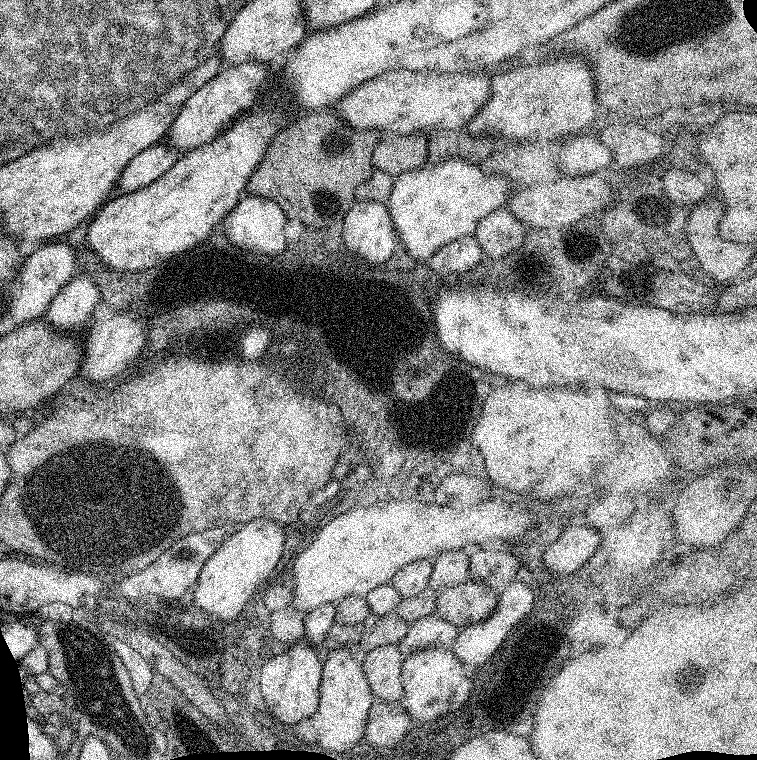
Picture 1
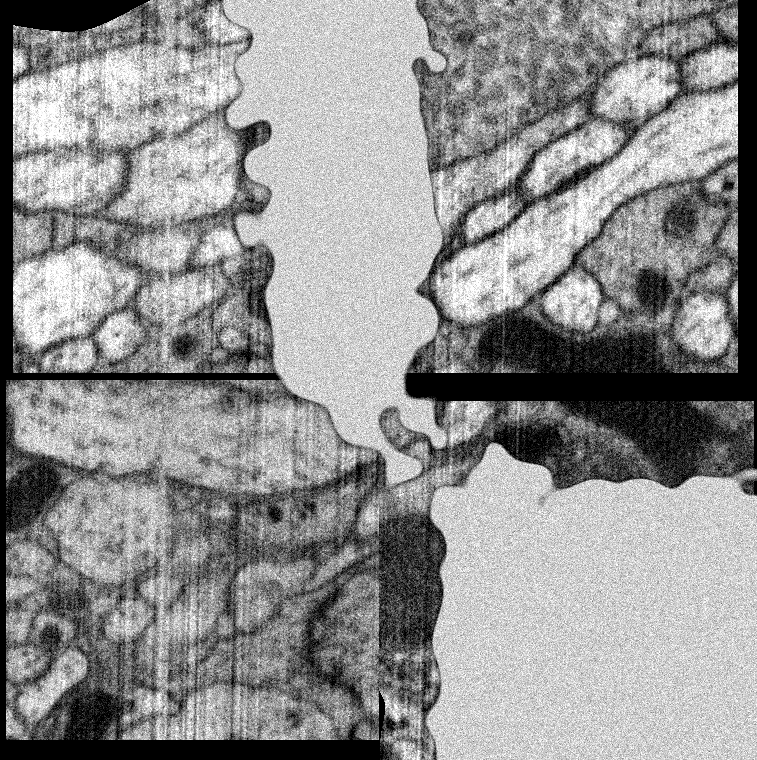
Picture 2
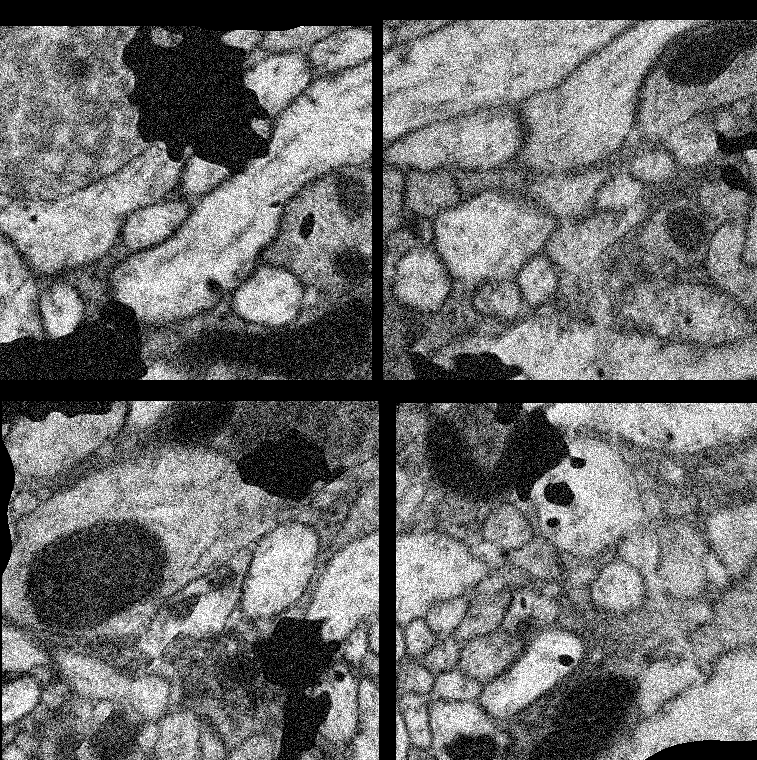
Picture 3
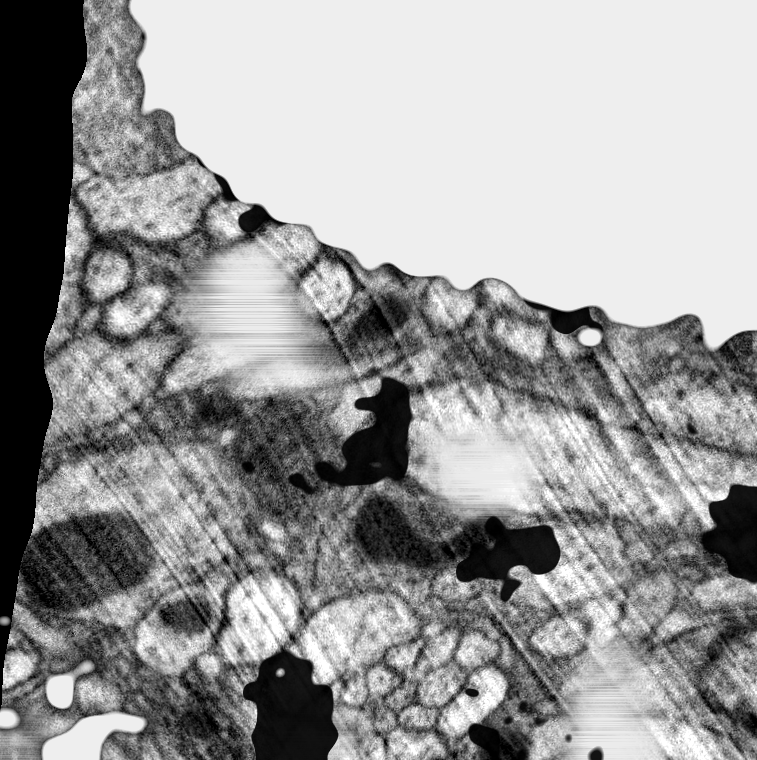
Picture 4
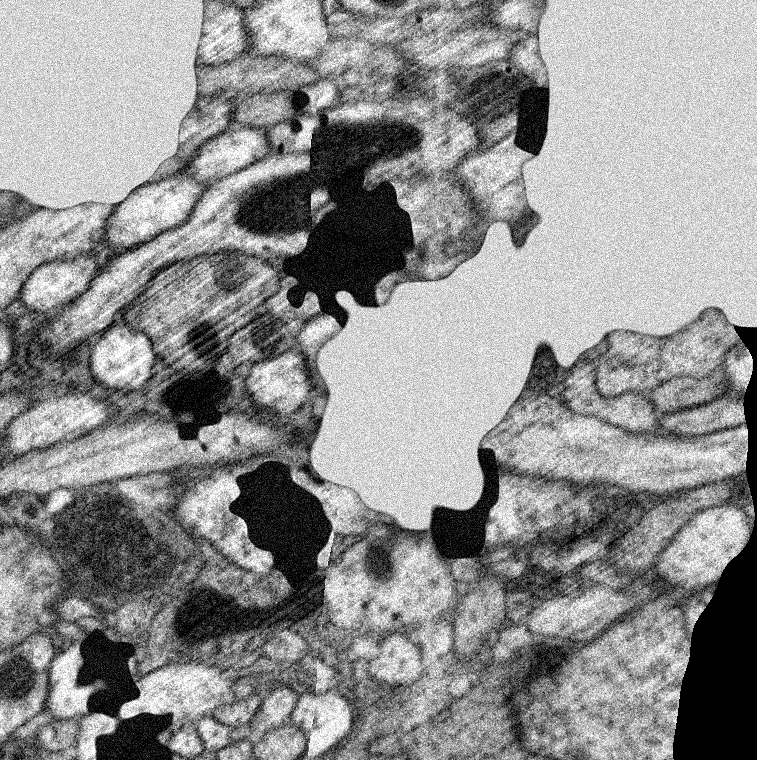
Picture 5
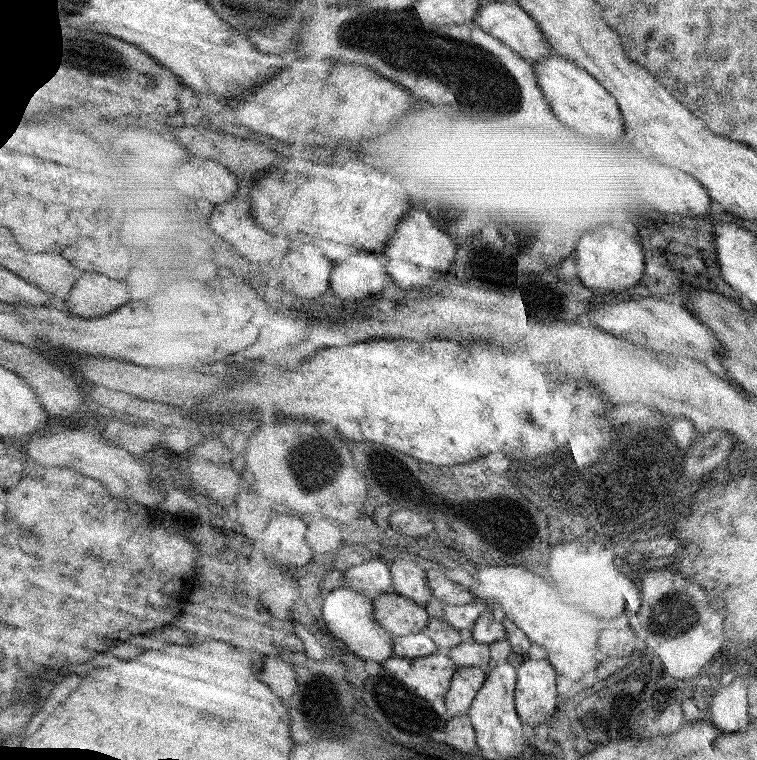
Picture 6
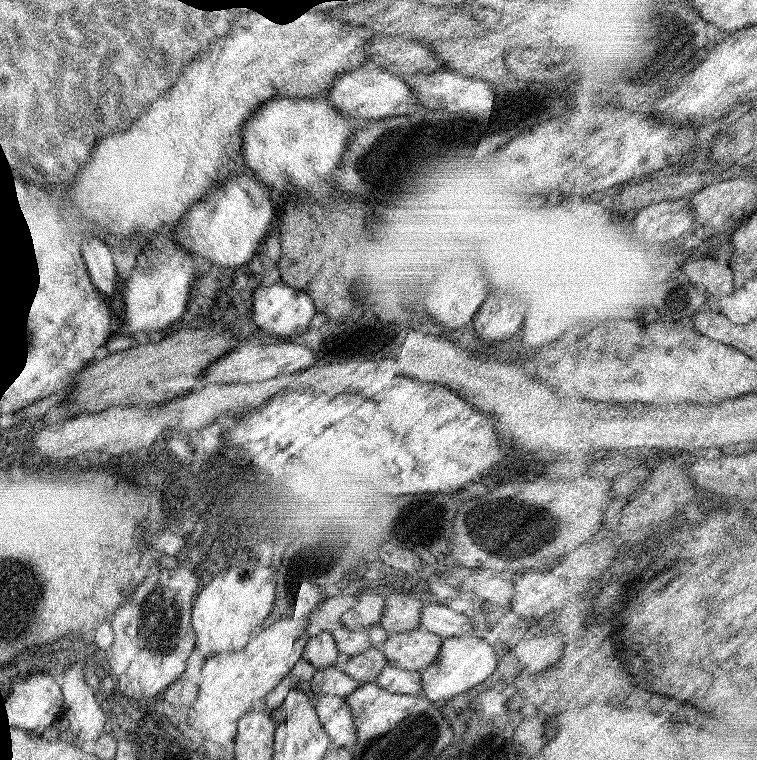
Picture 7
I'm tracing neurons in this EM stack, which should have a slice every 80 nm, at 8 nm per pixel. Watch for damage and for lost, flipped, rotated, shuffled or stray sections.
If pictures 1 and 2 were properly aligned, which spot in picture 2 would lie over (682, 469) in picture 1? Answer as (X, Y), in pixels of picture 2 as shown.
(225, 564)

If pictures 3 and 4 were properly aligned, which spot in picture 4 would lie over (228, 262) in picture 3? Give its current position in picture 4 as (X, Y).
(296, 261)

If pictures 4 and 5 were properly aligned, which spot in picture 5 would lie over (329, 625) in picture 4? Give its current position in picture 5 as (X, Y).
(157, 685)

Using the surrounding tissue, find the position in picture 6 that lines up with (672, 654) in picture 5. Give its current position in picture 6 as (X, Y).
(28, 511)

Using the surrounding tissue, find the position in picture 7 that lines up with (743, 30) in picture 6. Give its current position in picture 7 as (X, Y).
(94, 7)

